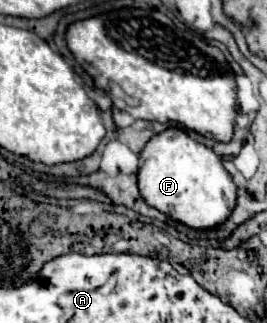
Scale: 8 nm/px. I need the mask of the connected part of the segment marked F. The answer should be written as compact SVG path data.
M180 128L156 134L140 154L138 188L146 204L194 230L222 226L236 206L236 184L212 148L192 140Z

